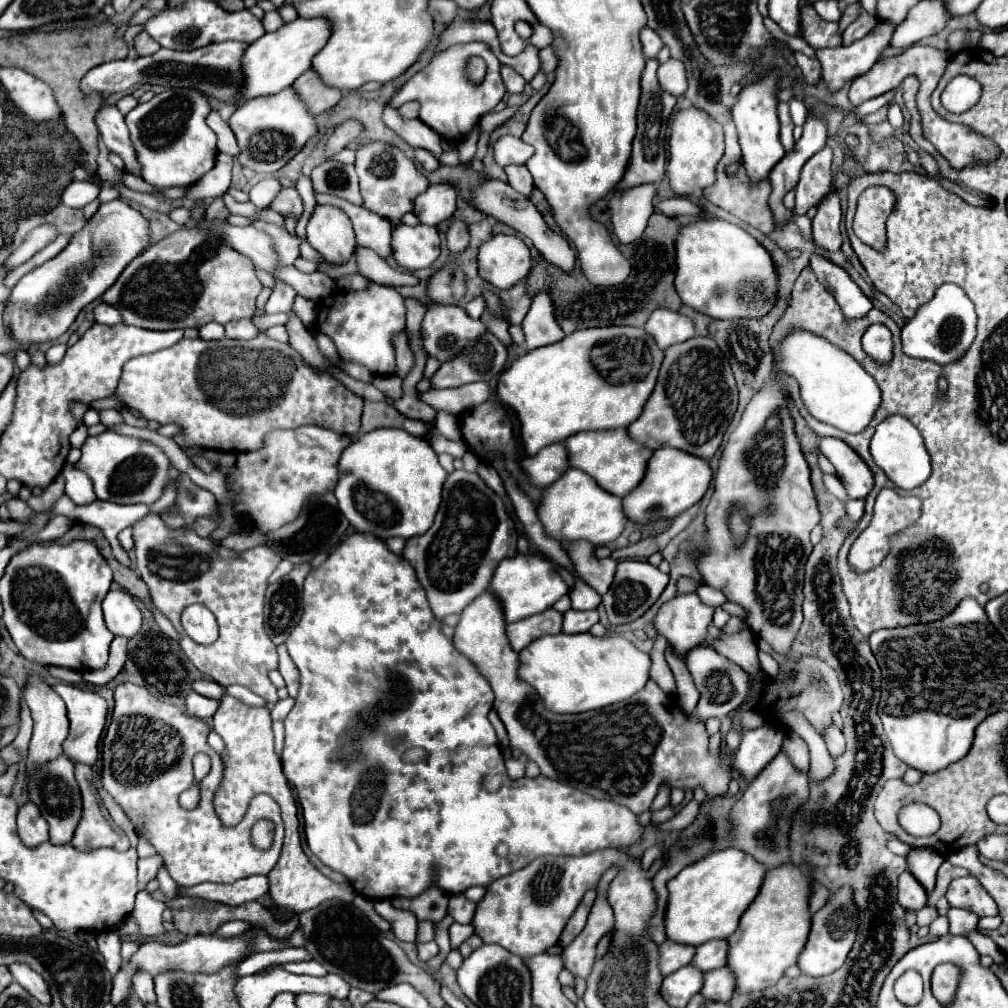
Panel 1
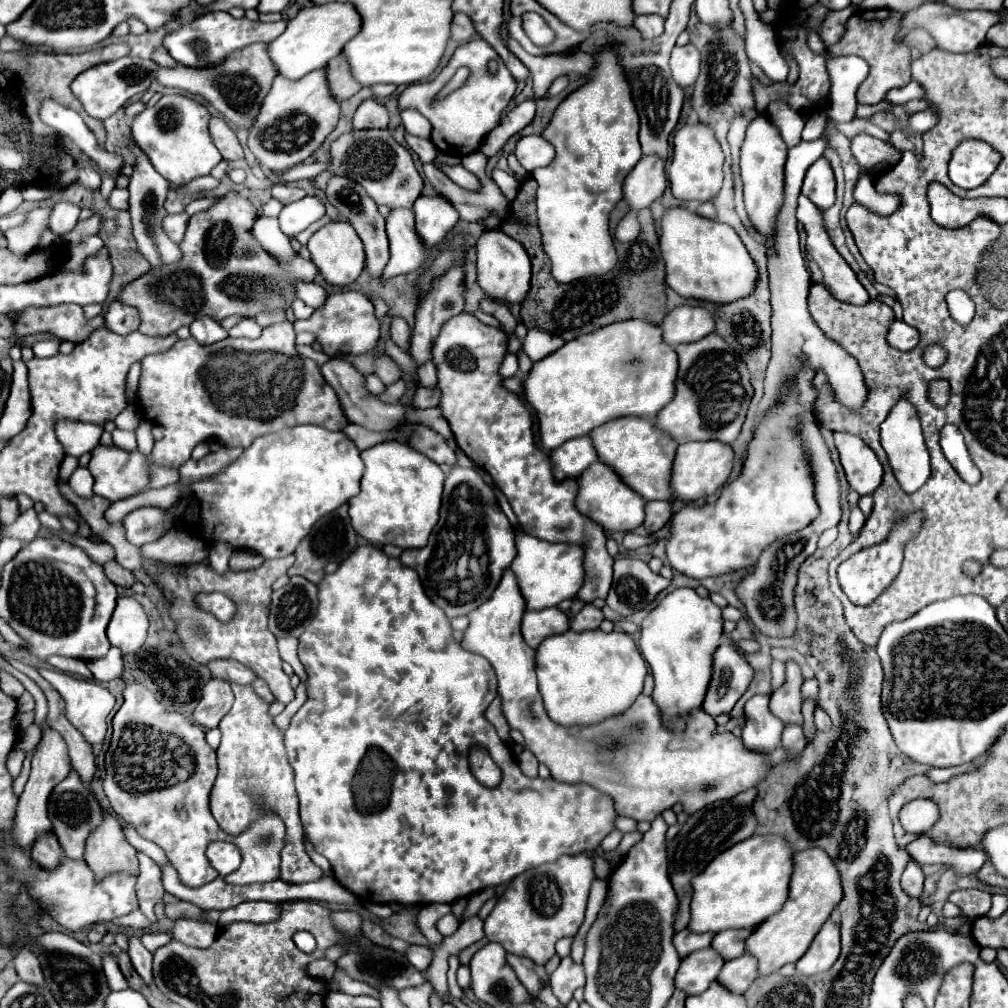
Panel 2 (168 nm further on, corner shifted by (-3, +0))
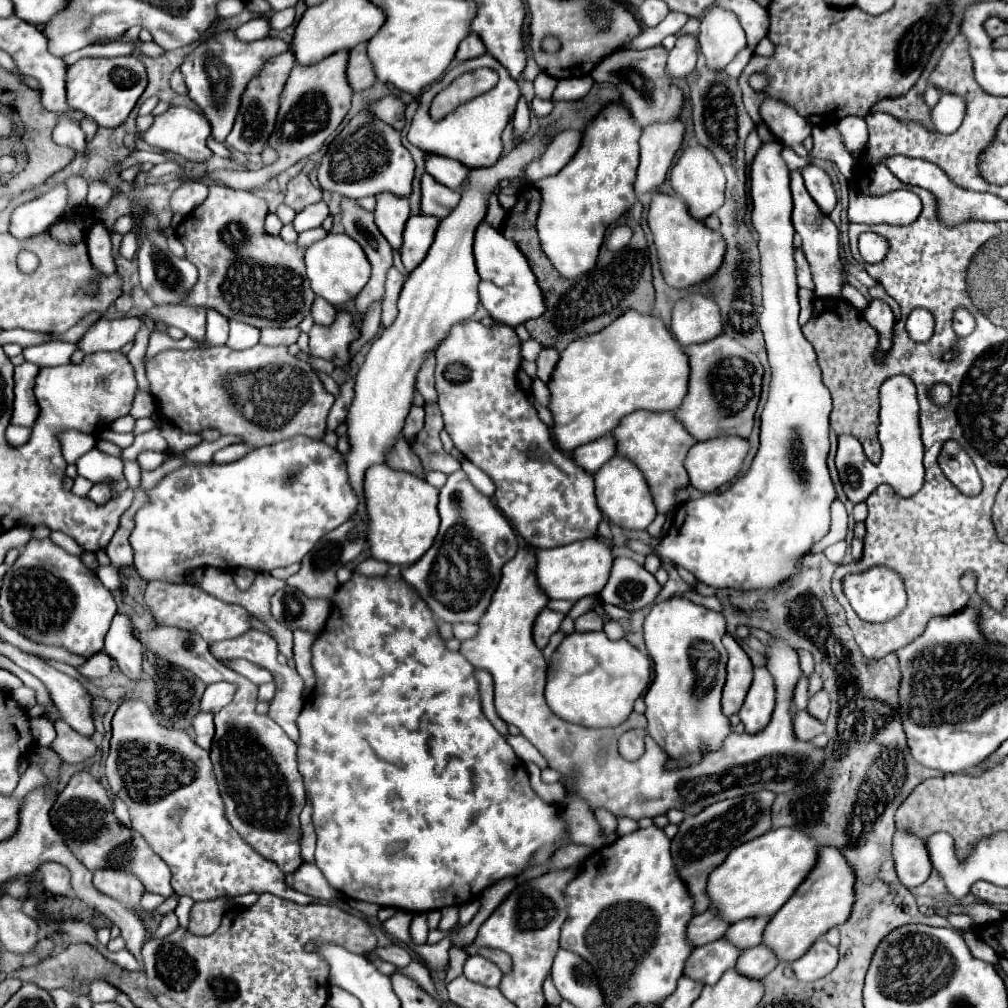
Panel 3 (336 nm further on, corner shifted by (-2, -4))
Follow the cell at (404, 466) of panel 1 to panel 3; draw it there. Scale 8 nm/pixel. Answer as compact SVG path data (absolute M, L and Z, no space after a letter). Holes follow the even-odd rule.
M379 463L365 471L363 493L367 511L367 543L371 557L391 565L411 565L421 559L433 545L439 529L439 489L429 485L419 475L395 471L389 465Z

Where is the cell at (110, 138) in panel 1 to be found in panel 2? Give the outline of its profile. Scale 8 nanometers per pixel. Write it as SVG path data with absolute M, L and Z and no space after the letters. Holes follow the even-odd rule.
M132 143L132 149L138 157L138 167L134 167L134 173L130 177L130 215L132 215L132 235L136 239L138 251L144 255L144 259L150 263L152 269L160 267L160 265L170 265L170 263L178 263L182 259L182 251L176 243L172 243L172 239L168 239L168 235L162 229L162 219L168 215L164 209L164 199L166 193L170 189L170 183L152 167L152 163L148 161L148 157L144 155L144 151L140 151L140 147L136 143Z

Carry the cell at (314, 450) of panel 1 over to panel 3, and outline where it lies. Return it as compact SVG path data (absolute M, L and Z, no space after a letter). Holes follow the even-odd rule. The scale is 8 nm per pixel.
M295 435L291 439L285 439L285 441L279 441L279 443L273 443L273 445L251 449L243 459L233 461L233 463L225 463L225 465L215 465L215 463L185 465L185 467L165 475L163 481L149 491L149 505L139 509L139 513L135 517L135 529L131 533L131 547L135 551L133 565L135 565L139 577L145 583L149 583L151 579L161 579L161 581L169 581L169 583L183 583L185 575L189 571L197 569L197 567L217 567L217 569L223 569L223 571L235 571L239 567L249 567L253 571L267 573L267 571L277 569L277 567L287 567L287 565L299 563L327 531L333 531L335 527L339 527L341 523L351 519L355 515L357 507L359 507L359 495L355 493L353 485L349 483L345 457L335 447L327 445L325 441L311 439L307 435Z

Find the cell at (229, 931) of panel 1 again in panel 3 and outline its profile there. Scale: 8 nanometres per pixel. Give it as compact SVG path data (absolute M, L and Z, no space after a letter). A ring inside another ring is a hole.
M180 896L175 909L178 922L181 927L188 927L189 913L194 901L188 896Z

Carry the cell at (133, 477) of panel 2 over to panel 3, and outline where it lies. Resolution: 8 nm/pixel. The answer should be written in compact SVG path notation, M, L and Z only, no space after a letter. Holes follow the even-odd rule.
M97 483L97 485L93 485L93 489L89 491L89 499L91 501L95 501L97 505L103 505L103 503L107 503L109 501L109 495L113 493L113 487L111 487L111 483Z

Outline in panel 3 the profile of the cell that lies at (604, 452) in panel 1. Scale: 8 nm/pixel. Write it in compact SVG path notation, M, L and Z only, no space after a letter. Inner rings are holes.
M635 411L621 419L621 423L609 433L615 439L617 455L623 455L631 463L637 465L637 469L647 479L647 485L651 489L655 507L659 513L671 513L677 507L677 493L689 485L687 471L683 467L683 459L689 451L689 447L695 443L691 435L683 429L679 421L675 421L673 411L665 413L651 413L651 411Z

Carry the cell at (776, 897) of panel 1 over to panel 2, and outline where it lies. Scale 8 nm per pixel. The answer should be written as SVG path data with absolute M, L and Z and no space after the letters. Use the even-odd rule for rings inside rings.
M820 847L804 849L794 855L794 873L790 879L790 895L784 907L762 921L746 939L746 951L758 959L758 973L770 975L786 963L796 963L810 947L814 935L828 921L830 913L842 899L840 873L828 853Z

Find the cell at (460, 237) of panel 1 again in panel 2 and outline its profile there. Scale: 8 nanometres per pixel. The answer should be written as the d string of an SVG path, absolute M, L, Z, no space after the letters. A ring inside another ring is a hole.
M452 267L444 277L436 279L434 281L434 287L432 287L432 293L426 295L424 303L420 303L418 311L416 311L416 323L414 323L414 329L412 329L412 339L410 339L410 355L416 363L416 367L422 367L426 361L432 359L432 343L436 341L436 335L440 333L440 327L454 315L462 313L464 309L464 275Z

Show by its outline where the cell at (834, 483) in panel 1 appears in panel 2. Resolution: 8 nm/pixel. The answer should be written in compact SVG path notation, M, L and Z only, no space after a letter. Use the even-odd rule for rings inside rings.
M854 505L854 507L852 507L852 515L850 515L850 533L852 533L854 537L858 537L858 533L860 533L864 521L866 521L866 517L864 517L862 511Z

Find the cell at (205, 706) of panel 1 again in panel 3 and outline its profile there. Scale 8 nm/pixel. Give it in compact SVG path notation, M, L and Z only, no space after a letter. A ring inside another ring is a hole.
M215 683L215 685L207 685L203 699L201 699L201 711L203 713L219 713L225 705L231 703L235 693L235 685L233 683Z

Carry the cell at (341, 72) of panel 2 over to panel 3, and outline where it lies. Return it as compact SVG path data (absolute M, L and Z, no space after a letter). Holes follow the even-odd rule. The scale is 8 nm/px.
M361 43L359 47L353 47L353 51L349 51L345 75L347 75L347 81L353 91L363 91L377 81L375 73L371 71L371 63L367 59L367 53L365 53L365 45L367 43Z

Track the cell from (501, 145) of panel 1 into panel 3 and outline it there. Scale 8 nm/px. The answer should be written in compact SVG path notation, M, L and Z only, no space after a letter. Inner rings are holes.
M561 131L561 133L553 135L549 139L549 143L545 145L543 153L527 165L525 179L535 183L547 175L559 173L565 167L565 163L569 163L571 155L577 151L579 133L581 131Z

